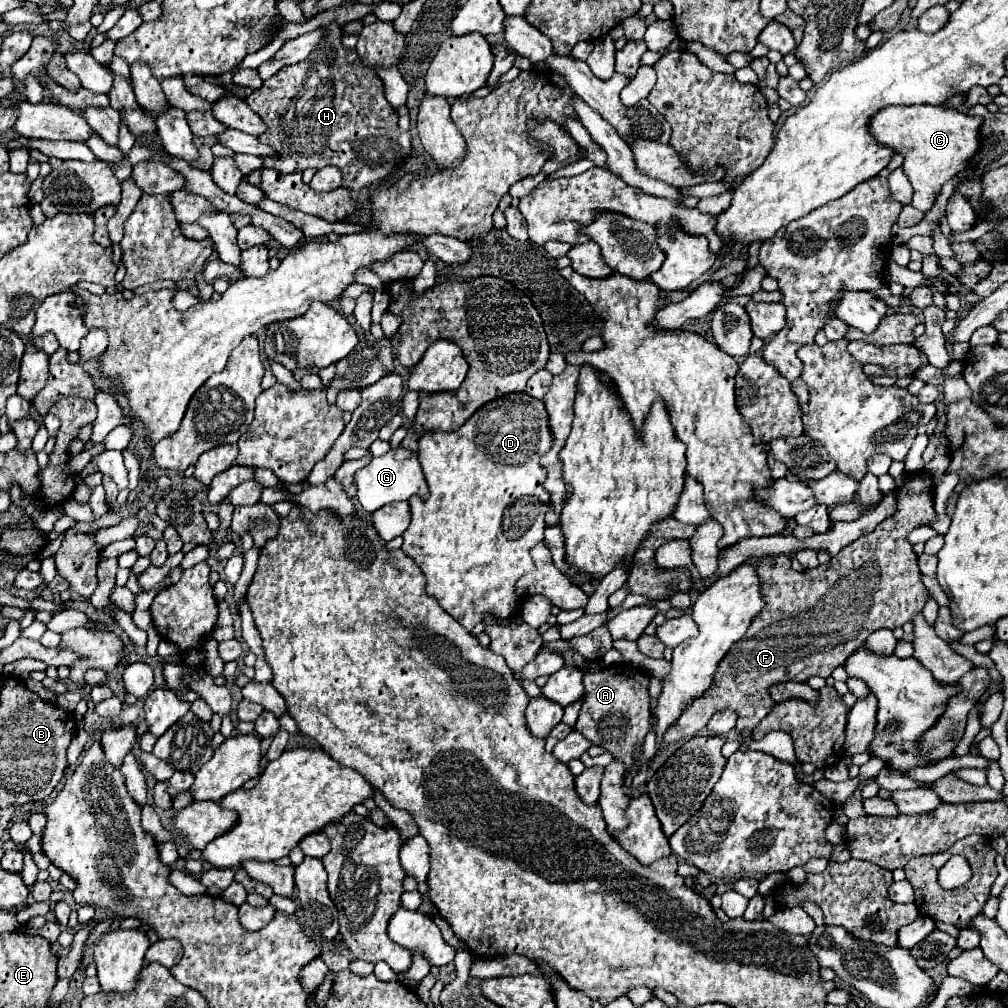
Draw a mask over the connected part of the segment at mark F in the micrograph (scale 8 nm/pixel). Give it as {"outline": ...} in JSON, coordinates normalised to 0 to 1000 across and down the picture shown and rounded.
{"outline":[[[901,469],[897,481],[889,485],[887,511],[810,564],[798,564],[792,568],[784,563],[784,555],[780,551],[760,553],[752,563],[760,602],[746,616],[738,634],[734,634],[714,656],[706,682],[679,703],[671,721],[663,723],[659,739],[675,733],[687,733],[710,705],[726,703],[732,709],[730,725],[734,727],[736,739],[745,744],[760,745],[774,755],[784,755],[790,761],[794,775],[808,777],[804,769],[796,769],[788,751],[787,734],[782,727],[767,725],[753,735],[748,735],[744,727],[748,717],[760,711],[768,701],[764,691],[766,680],[780,676],[800,678],[808,670],[819,674],[831,660],[837,660],[837,656],[865,626],[875,622],[895,622],[905,614],[905,610],[909,610],[909,606],[915,606],[921,596],[921,584],[915,578],[911,553],[905,547],[901,529],[931,515],[927,507],[925,481],[923,469]]]}

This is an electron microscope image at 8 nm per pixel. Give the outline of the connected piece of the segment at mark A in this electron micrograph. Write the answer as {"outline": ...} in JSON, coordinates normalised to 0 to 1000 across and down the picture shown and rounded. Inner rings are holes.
{"outline":[[[605,661],[588,669],[579,669],[579,699],[571,715],[571,725],[575,725],[589,739],[599,741],[609,753],[615,753],[621,765],[627,765],[631,737],[637,737],[645,723],[645,673],[641,669],[621,672],[617,664],[617,661]]]}

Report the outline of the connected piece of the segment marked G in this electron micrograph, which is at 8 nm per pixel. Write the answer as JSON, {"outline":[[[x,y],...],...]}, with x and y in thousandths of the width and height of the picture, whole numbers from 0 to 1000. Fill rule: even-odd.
{"outline":[[[399,443],[387,445],[379,453],[369,453],[369,457],[355,467],[351,479],[355,485],[353,493],[363,509],[371,509],[373,505],[377,505],[383,499],[403,497],[409,491],[425,493],[425,481],[423,481],[423,475],[421,475],[421,469],[417,465],[413,449],[409,449],[407,445],[399,445]]]}

